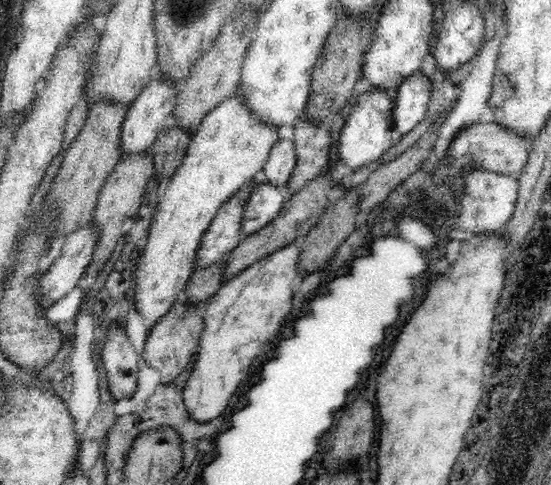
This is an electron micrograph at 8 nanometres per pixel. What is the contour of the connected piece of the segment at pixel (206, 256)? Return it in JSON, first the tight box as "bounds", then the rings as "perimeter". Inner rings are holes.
{"bounds":[195,177,258,268],"perimeter":[[[253,177],[219,208],[218,214],[204,232],[203,240],[200,241],[195,258],[198,267],[204,268],[220,262],[226,252],[230,252],[240,243],[244,207],[248,197],[252,196],[252,190],[256,190],[256,185],[258,183]]]}

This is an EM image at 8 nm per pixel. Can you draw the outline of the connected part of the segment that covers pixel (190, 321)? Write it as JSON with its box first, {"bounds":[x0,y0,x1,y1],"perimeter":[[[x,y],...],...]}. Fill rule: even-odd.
{"bounds":[140,300,204,386],"perimeter":[[[176,300],[166,316],[151,328],[148,338],[145,338],[140,360],[161,374],[160,382],[164,386],[172,382],[186,367],[191,367],[204,330],[203,312],[204,309],[200,309],[200,306],[191,306],[191,303]]]}

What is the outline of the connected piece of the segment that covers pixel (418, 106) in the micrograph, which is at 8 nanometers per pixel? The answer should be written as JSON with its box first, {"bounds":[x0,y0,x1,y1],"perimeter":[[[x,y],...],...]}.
{"bounds":[392,71,431,142],"perimeter":[[[422,71],[404,78],[396,90],[392,142],[398,142],[414,126],[418,126],[427,114],[431,96],[431,79]]]}

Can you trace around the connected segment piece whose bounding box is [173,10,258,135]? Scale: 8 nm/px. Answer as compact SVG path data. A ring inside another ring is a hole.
M254 10L244 13L242 18L234 16L232 22L224 23L217 38L213 40L213 46L198 58L193 64L192 71L188 73L182 84L179 84L178 104L173 110L173 117L178 127L190 130L194 135L202 119L209 114L223 100L230 98L236 91L237 83L241 78L243 60L246 48L249 48L250 38L244 38L244 30L254 27L258 14Z

